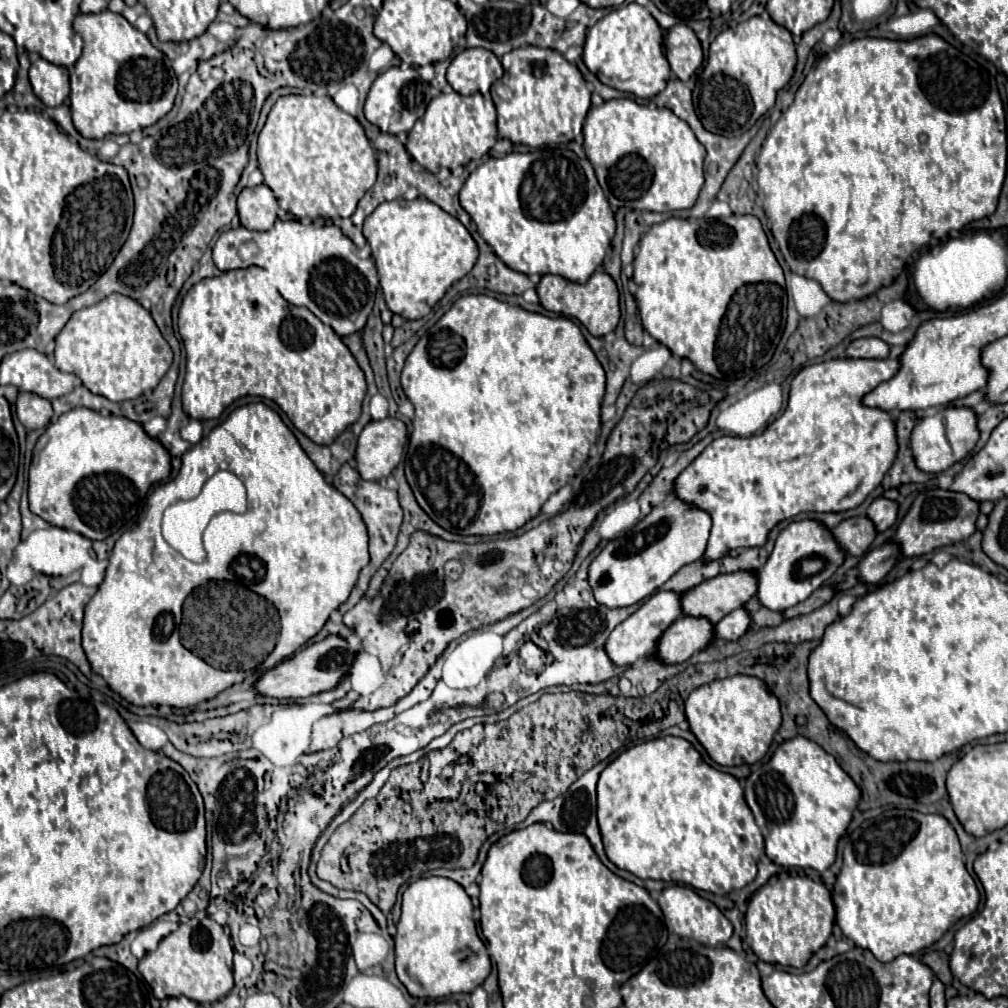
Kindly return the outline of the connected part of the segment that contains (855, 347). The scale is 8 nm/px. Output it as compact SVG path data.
M864 337L864 339L856 339L850 343L850 347L846 349L848 357L862 357L862 359L884 359L890 353L888 343L884 343L882 339L876 337Z

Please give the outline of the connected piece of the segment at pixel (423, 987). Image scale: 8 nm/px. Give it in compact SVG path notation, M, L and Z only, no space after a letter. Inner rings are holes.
M426 877L412 883L402 897L402 915L398 921L398 933L394 936L395 971L402 985L412 997L446 997L452 993L470 993L490 973L490 957L484 943L478 937L476 923L472 919L472 901L466 891L446 877Z

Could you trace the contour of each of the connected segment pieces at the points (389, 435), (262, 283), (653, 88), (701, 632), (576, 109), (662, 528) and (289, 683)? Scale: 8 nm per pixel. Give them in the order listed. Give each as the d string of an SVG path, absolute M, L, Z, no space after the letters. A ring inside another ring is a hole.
M386 417L382 421L370 421L362 429L356 449L356 469L362 479L380 481L388 477L400 463L406 439L408 429L400 419Z
M248 267L248 269L236 269L236 271L226 271L220 277L210 277L210 279L202 279L200 283L196 283L184 297L182 305L180 305L180 313L178 313L178 331L182 335L182 343L186 349L186 377L182 387L182 405L183 410L192 417L192 419L216 419L220 417L220 413L238 397L244 395L258 395L258 397L266 397L272 399L286 415L288 419L294 423L296 429L300 429L304 435L308 435L314 443L320 445L328 445L332 443L348 425L352 425L358 417L360 417L360 407L362 407L362 399L366 395L366 381L364 381L364 373L358 367L356 359L352 357L352 353L348 351L348 347L342 343L342 339L332 331L332 327L324 325L312 311L308 311L306 307L294 307L290 305L266 279L266 271L260 267Z
M638 3L618 7L604 15L586 35L582 59L590 73L604 85L632 93L640 99L650 99L664 91L670 79L670 63L662 49L662 29Z
M684 619L674 621L668 631L660 637L656 657L664 663L684 663L694 653L702 651L712 643L712 627L708 619Z
M528 45L506 53L502 67L504 77L494 82L490 90L498 111L498 135L502 139L540 147L569 143L581 136L592 91L576 65L568 63L554 49Z
M672 495L670 499L666 499L666 503L662 503L660 507L654 507L644 519L640 519L628 535L610 541L600 551L600 555L592 561L590 585L592 585L596 601L606 607L630 607L654 595L656 589L660 589L672 575L676 575L676 571L680 571L680 567L694 563L704 555L704 547L708 547L708 537L710 537L710 525L712 521L706 511L700 511L698 507L684 507L684 503L680 503L680 499ZM630 541L634 545L632 551L628 551Z
M330 635L318 643L306 645L294 657L282 661L280 665L276 665L268 673L264 673L258 679L256 689L262 695L276 697L276 699L300 699L300 697L310 697L310 695L322 693L322 691L330 691L330 689L338 687L340 681L348 675L348 669L356 655L358 653L350 647L350 643L344 637Z

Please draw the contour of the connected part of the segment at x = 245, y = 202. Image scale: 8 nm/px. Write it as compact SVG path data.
M266 185L244 189L238 195L238 215L242 227L246 229L254 229L254 231L272 229L278 217L278 201L272 189Z

